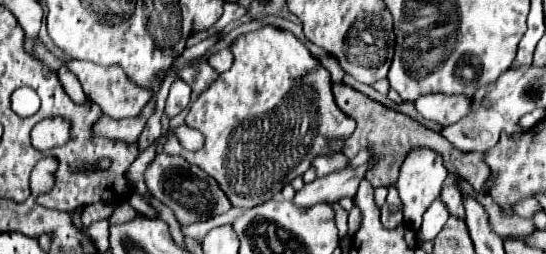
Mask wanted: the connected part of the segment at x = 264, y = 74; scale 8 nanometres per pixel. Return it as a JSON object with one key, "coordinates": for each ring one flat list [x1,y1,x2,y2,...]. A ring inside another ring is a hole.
{"coordinates":[[264,26,240,36,230,50,234,54,232,68,218,76,218,80,190,106,186,116,186,126,204,134,204,146,196,152,188,152,180,146,176,136,170,136,164,144,164,152,184,156,206,174,212,174,232,206,248,210,260,202,268,202,288,182,302,176,318,154,330,154,330,150,324,150,324,146,328,146,328,138,346,140,356,124,336,106,330,72,320,66,320,62,294,34]]}

